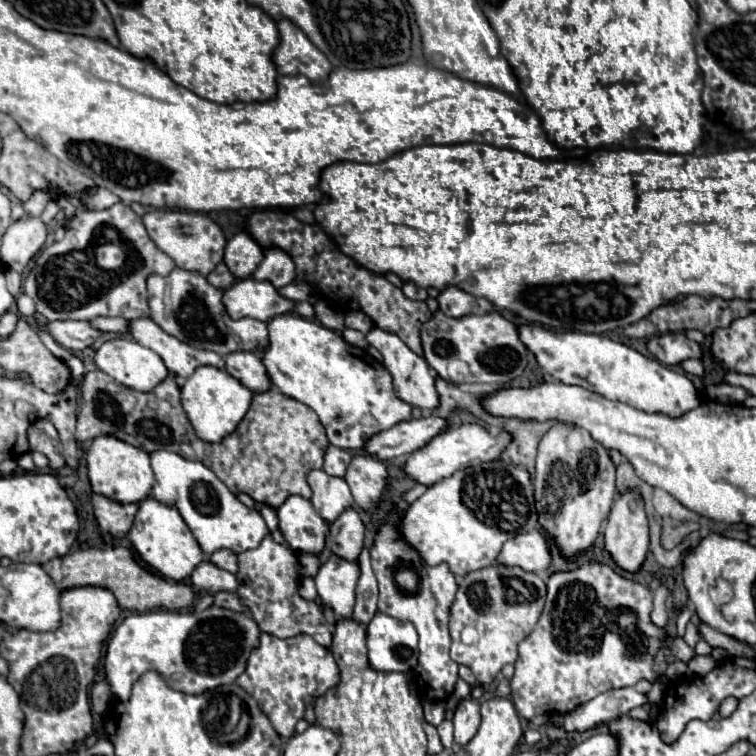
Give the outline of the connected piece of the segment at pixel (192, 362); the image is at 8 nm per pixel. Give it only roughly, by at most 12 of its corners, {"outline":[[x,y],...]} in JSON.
{"outline":[[150,318],[132,320],[130,334],[160,354],[172,374],[226,366],[224,356],[162,332]]}

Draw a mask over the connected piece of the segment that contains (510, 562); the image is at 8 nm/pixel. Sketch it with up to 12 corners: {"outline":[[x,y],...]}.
{"outline":[[540,530],[510,538],[496,562],[544,574],[550,546]]}

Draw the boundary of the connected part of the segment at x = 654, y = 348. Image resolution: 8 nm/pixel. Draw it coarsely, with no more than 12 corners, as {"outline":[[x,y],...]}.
{"outline":[[662,334],[648,340],[658,362],[678,366],[700,358],[698,342],[684,334]]}

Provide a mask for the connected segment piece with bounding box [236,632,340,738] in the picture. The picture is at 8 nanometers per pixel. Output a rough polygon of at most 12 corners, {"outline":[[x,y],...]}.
{"outline":[[260,632],[236,684],[282,738],[334,688],[312,636]]}

